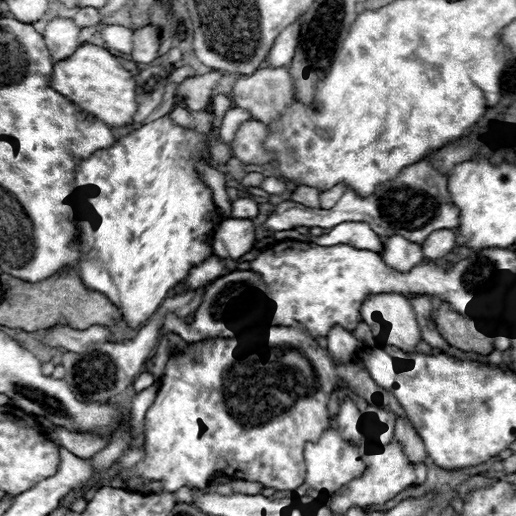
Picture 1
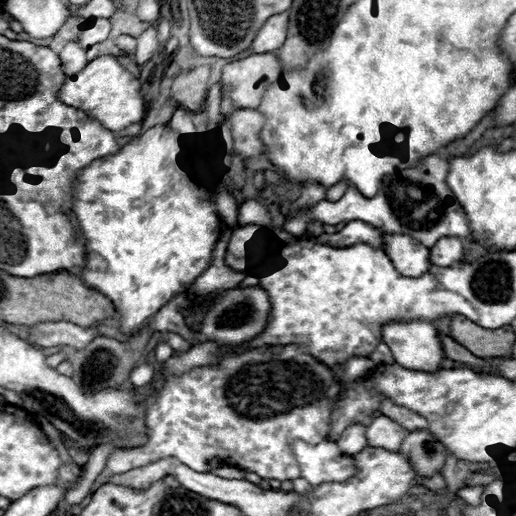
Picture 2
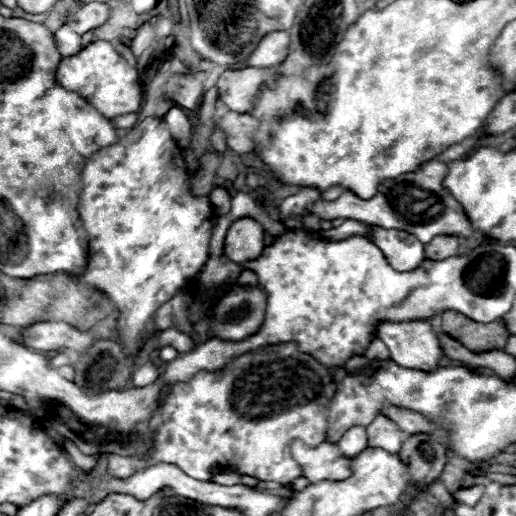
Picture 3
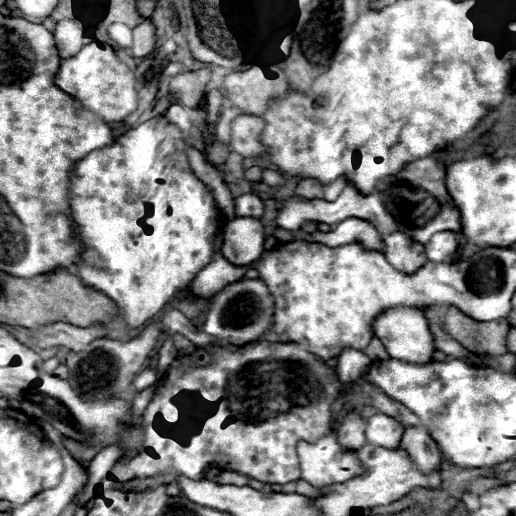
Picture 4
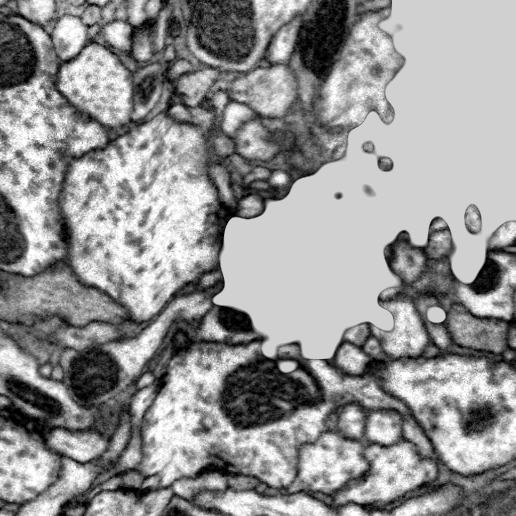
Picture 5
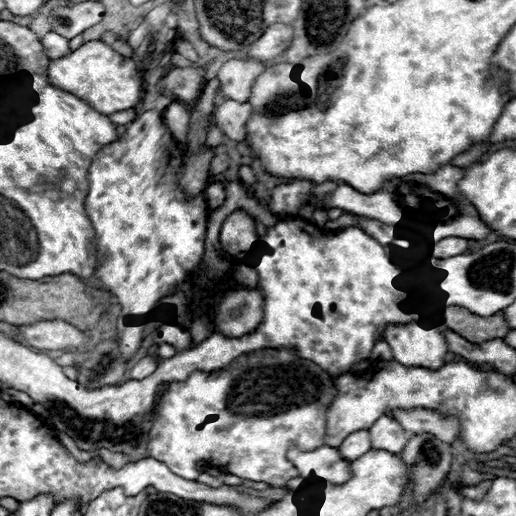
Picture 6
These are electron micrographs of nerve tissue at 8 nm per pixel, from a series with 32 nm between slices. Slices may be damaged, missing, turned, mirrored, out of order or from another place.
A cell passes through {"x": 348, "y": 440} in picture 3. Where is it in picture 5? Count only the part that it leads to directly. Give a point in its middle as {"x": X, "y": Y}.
{"x": 352, "y": 420}

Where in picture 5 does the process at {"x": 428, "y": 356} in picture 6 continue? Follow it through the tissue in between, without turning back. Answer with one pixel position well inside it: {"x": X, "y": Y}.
{"x": 401, "y": 331}

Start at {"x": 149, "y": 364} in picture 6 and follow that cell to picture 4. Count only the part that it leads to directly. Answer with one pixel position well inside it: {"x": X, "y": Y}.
{"x": 146, "y": 379}

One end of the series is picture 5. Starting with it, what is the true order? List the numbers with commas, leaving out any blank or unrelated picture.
5, 1, 4, 2, 3, 6

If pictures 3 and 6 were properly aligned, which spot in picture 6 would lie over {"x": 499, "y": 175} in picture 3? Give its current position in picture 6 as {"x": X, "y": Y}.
{"x": 513, "y": 180}

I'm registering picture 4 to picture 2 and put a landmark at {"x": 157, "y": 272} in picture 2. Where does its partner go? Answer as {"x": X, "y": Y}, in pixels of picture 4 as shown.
{"x": 158, "y": 267}

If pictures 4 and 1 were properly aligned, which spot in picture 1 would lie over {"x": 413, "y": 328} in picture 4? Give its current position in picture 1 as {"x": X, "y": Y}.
{"x": 403, "y": 319}

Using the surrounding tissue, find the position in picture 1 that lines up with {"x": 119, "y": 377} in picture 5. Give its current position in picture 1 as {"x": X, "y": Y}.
{"x": 117, "y": 378}

